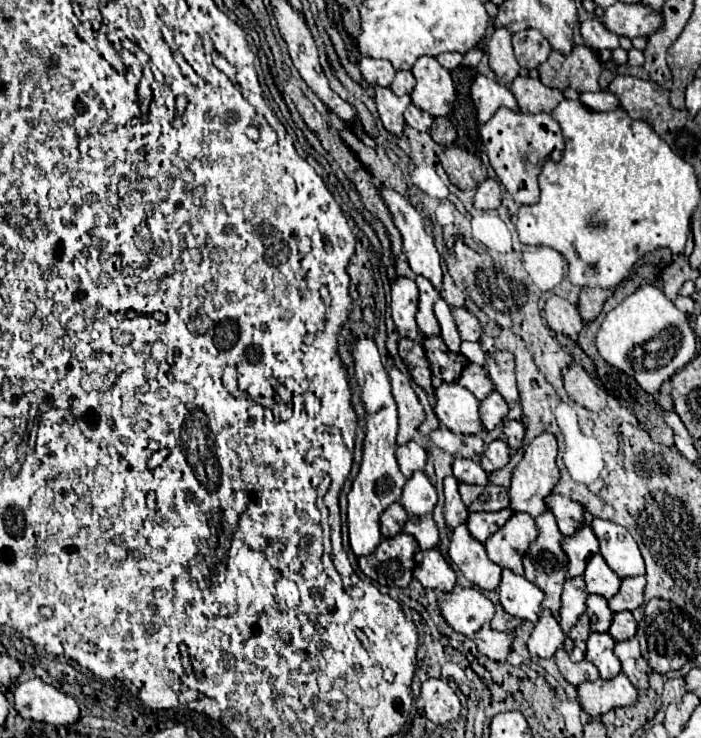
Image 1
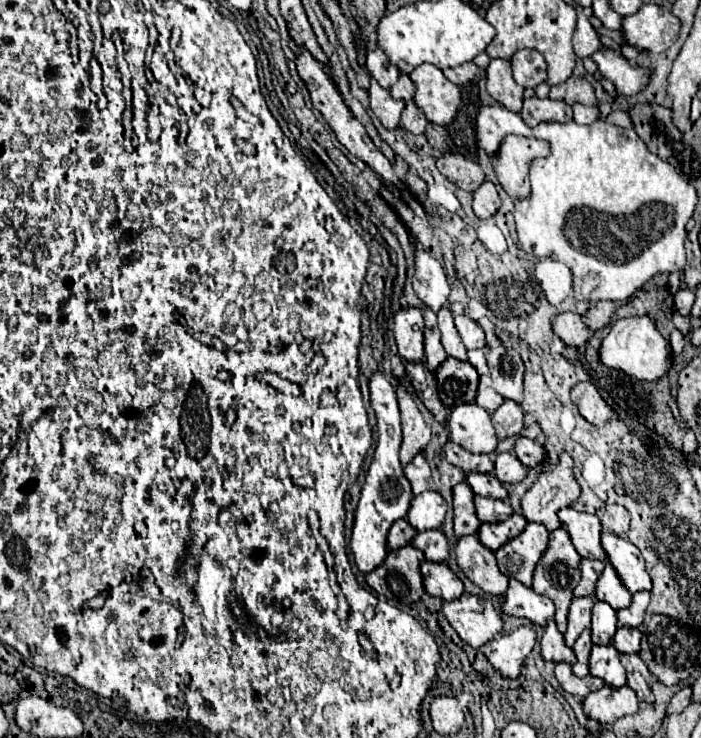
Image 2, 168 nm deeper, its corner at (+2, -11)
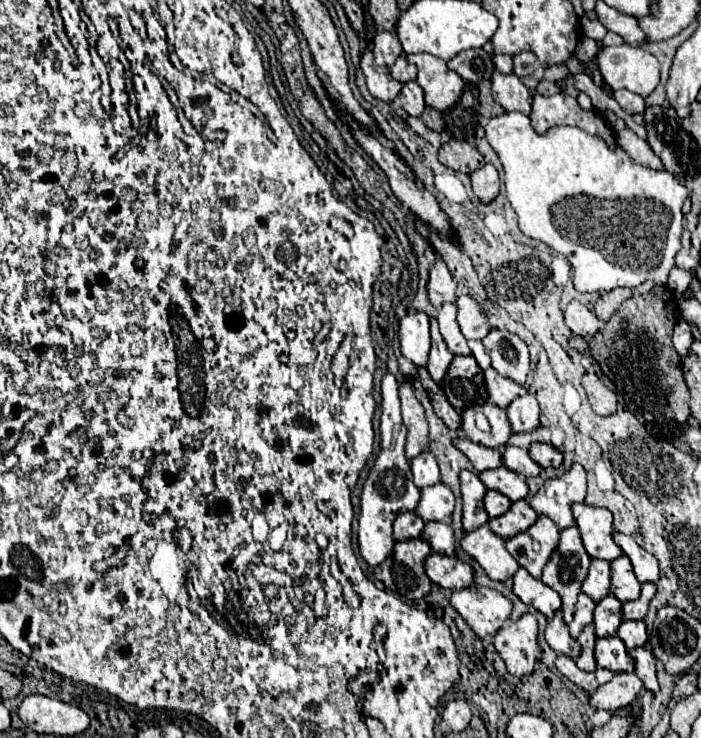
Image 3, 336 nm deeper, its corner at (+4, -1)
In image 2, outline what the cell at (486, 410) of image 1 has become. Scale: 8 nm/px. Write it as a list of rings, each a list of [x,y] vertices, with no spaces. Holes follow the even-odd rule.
[[[504,401],[490,417],[492,417],[498,439],[506,439],[510,435],[520,435],[522,427],[524,427],[522,409],[510,401]]]

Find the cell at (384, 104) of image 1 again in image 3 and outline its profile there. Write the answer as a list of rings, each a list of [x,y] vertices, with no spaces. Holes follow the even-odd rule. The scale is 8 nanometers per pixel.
[[[370,49],[364,51],[362,55],[362,61],[360,61],[360,67],[366,75],[366,83],[368,83],[368,89],[370,93],[376,97],[376,99],[382,99],[382,101],[394,101],[402,89],[402,83],[396,81],[390,71],[386,67],[378,67],[374,63],[374,55]]]

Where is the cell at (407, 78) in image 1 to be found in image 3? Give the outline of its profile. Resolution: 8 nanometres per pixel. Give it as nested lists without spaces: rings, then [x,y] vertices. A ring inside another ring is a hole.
[[[402,53],[396,59],[396,63],[390,67],[390,73],[392,73],[392,77],[396,77],[396,81],[408,83],[408,81],[416,79],[416,65],[414,63],[408,63],[406,61],[406,53]]]

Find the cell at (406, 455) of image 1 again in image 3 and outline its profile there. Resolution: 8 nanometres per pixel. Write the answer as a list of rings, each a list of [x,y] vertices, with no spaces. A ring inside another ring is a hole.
[[[428,449],[424,453],[420,453],[420,457],[414,457],[410,461],[410,467],[412,467],[412,473],[414,473],[414,483],[420,489],[440,483],[438,461],[436,461],[436,457]]]

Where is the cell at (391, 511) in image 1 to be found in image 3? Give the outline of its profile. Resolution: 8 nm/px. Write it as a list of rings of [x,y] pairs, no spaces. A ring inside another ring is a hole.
[[[400,513],[394,521],[394,537],[396,541],[406,541],[406,539],[416,539],[420,537],[424,529],[424,521],[416,513]]]

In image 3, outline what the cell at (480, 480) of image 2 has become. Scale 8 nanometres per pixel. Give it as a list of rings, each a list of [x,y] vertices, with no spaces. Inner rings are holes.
[[[500,467],[500,469],[490,469],[480,473],[480,479],[484,481],[484,485],[488,489],[500,491],[502,495],[506,495],[510,501],[520,501],[528,495],[528,485],[526,479],[520,477],[518,473],[510,471],[508,467]]]

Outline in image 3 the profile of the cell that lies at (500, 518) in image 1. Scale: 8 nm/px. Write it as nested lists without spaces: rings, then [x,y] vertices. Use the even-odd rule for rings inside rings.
[[[516,501],[504,515],[490,519],[488,525],[496,535],[510,539],[510,537],[526,531],[528,527],[532,527],[536,523],[536,519],[538,519],[538,513],[526,501]]]

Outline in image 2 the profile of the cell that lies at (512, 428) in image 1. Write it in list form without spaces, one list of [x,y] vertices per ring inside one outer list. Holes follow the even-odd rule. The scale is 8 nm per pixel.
[[[522,435],[514,443],[514,453],[524,463],[524,467],[538,467],[538,463],[544,463],[546,459],[546,451],[542,449],[542,445]]]

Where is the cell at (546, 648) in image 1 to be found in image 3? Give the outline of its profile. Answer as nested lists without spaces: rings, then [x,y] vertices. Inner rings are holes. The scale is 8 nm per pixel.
[[[556,611],[554,619],[548,621],[546,641],[548,641],[548,645],[550,645],[554,651],[558,651],[558,653],[562,653],[562,655],[568,655],[568,657],[572,657],[572,659],[576,659],[576,657],[580,655],[580,645],[578,645],[576,639],[570,637],[568,625],[566,625],[564,619],[562,619],[562,611]]]

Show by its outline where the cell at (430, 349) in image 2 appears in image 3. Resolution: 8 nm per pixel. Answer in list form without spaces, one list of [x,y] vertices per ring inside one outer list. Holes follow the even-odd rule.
[[[430,319],[430,331],[432,331],[432,349],[430,349],[430,359],[428,359],[426,369],[428,369],[430,377],[440,385],[450,363],[452,363],[452,359],[454,359],[454,355],[448,353],[448,347],[444,345],[444,339],[438,331],[436,319]]]

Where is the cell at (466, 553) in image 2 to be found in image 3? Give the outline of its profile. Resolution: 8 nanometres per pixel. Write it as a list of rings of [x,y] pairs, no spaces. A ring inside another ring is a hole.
[[[486,523],[480,529],[466,533],[466,537],[462,539],[462,549],[482,565],[490,579],[508,581],[520,569],[520,565],[508,553],[504,543],[506,541],[492,533],[490,525]]]

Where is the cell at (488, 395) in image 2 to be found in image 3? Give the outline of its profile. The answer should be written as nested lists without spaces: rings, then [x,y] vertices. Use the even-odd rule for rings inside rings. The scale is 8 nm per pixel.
[[[494,367],[486,369],[484,373],[484,379],[486,379],[486,387],[488,387],[488,395],[490,395],[490,401],[502,409],[506,409],[516,397],[520,395],[526,395],[526,387],[508,379],[508,377],[502,377]]]

